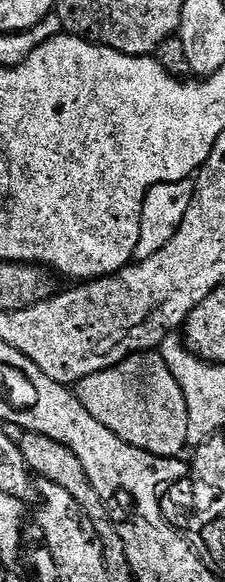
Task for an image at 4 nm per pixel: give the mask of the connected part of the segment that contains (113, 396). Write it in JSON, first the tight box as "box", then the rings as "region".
{"box":[75,351,188,456],"region":[[[159,351],[136,352],[127,356],[122,362],[102,370],[98,374],[90,374],[75,385],[76,397],[106,426],[106,430],[114,430],[122,442],[130,446],[138,446],[138,450],[146,450],[155,456],[180,456],[188,443],[188,407],[186,394],[182,394],[182,386],[178,386],[178,378],[170,374],[170,366],[161,358]]]}

